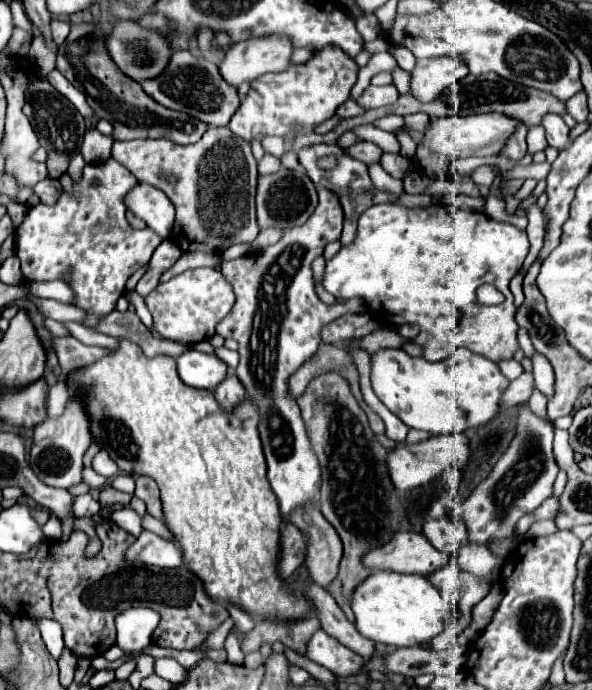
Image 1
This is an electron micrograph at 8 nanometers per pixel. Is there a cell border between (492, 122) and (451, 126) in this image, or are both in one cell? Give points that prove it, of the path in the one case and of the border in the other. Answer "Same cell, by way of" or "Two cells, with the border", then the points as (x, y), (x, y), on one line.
Same cell, by way of (472, 127)

